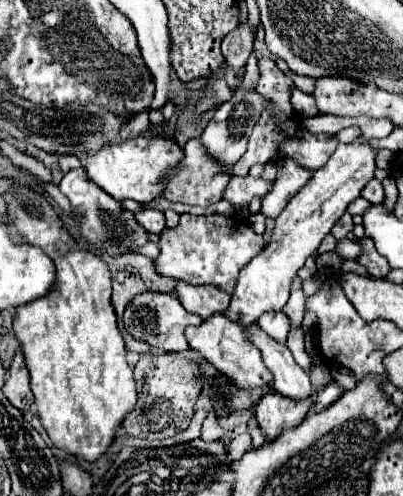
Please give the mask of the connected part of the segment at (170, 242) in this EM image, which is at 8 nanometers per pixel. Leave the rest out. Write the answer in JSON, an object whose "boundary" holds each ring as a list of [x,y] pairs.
{"boundary":[[[181,215],[181,221],[175,229],[163,229],[159,239],[159,257],[153,261],[155,271],[173,277],[179,281],[187,281],[191,285],[217,285],[229,295],[235,291],[239,271],[265,247],[261,235],[253,231],[251,225],[239,223],[233,217],[225,215]]]}

